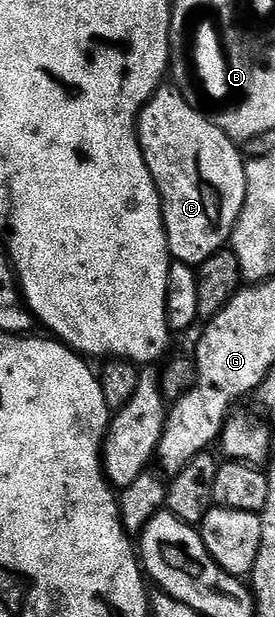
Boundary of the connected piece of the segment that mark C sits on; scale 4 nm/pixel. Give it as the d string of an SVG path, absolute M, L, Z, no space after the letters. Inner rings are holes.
M169 83L162 84L161 88L153 93L153 98L141 109L141 116L137 119L137 139L141 143L145 162L151 171L151 179L161 196L161 218L165 220L165 234L169 244L170 258L173 261L182 261L196 267L207 259L211 259L211 255L215 255L220 249L226 248L230 244L233 228L243 211L243 203L245 202L245 167L247 161L239 148L238 142L232 141L222 129L215 127L215 123L211 123L209 116L204 112L201 114L189 101L192 100L182 93L180 89Z

